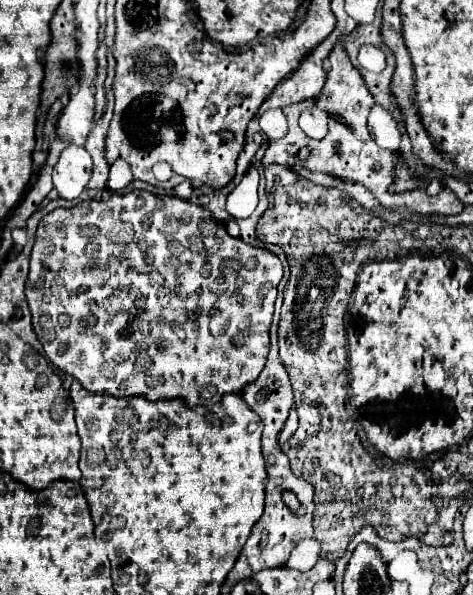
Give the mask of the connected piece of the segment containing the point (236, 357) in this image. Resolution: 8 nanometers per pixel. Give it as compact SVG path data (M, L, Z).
M134 189L130 193L112 193L108 201L80 201L70 209L54 209L48 213L36 231L34 249L30 255L30 273L26 281L26 299L32 311L32 325L46 357L64 373L76 377L90 393L110 393L114 397L144 395L152 401L182 397L188 405L214 405L224 393L240 393L244 385L256 381L264 369L268 355L268 329L272 323L276 287L282 279L280 259L260 247L252 247L238 237L226 233L224 223L216 221L204 207L172 195L154 195L150 191Z

